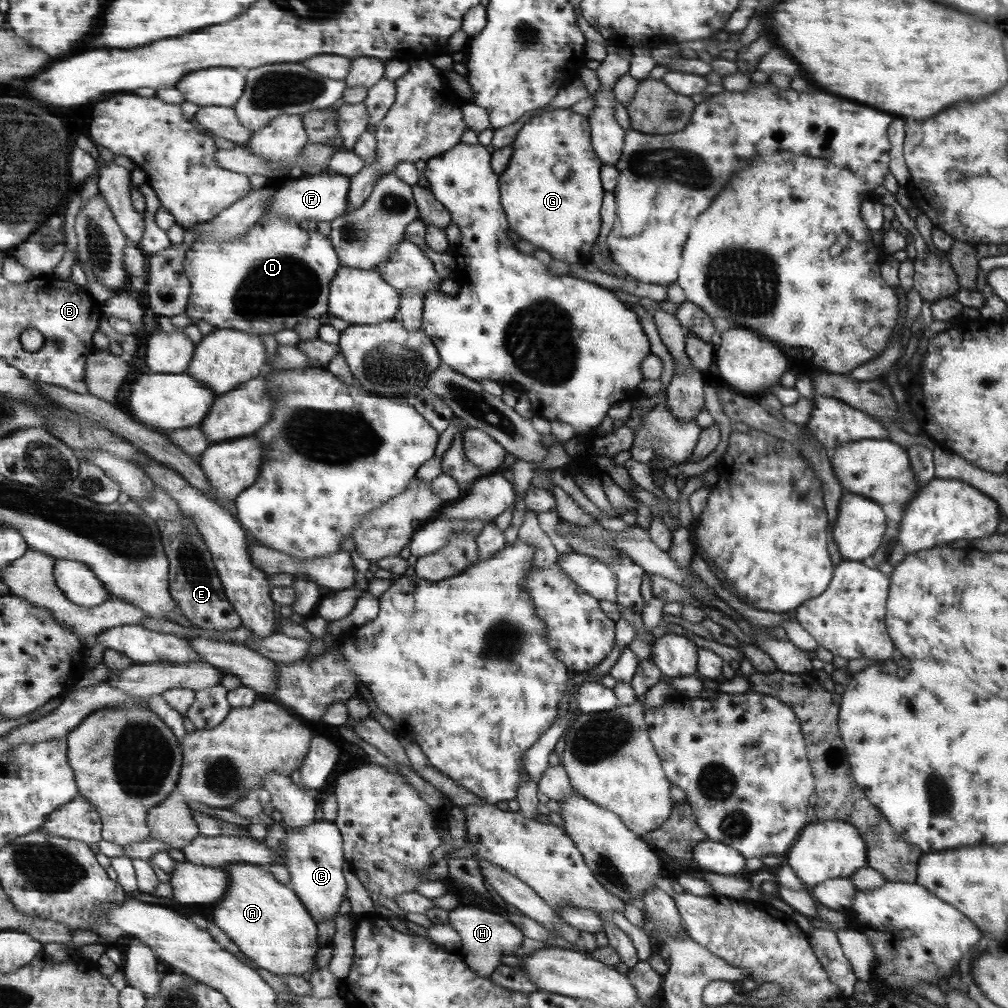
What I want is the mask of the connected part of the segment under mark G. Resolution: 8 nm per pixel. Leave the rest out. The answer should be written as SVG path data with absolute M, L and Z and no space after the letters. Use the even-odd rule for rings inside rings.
M569 109L539 112L518 131L513 141L513 155L507 170L500 174L501 205L514 229L524 240L534 244L536 249L546 250L552 258L568 264L587 264L591 248L601 234L600 207L605 195L601 182L601 157L593 148L591 124L584 115ZM558 162L566 163L572 172L570 178L558 180L552 168Z

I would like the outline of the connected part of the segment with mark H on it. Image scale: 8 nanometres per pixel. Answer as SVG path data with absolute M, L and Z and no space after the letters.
M458 906L449 911L448 924L458 932L461 938L460 954L464 955L467 964L482 976L490 976L496 967L502 964L500 958L503 954L515 954L524 937L522 931L514 926L500 910L486 912L482 908Z

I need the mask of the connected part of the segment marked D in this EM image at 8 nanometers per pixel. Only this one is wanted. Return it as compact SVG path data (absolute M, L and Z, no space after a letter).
M264 215L242 238L220 241L210 239L204 241L195 240L187 250L187 256L183 262L184 272L191 282L191 293L185 313L192 321L192 324L195 325L196 322L202 321L210 323L218 330L230 328L237 329L240 332L257 333L258 335L262 333L274 335L280 330L292 330L300 320L305 318L320 319L323 316L330 317L330 285L338 270L342 267L340 256L337 255L332 240L319 233L315 228L314 231L308 231L307 227L293 220L293 218L275 218L275 220L271 220L269 216Z

